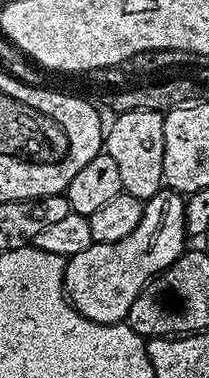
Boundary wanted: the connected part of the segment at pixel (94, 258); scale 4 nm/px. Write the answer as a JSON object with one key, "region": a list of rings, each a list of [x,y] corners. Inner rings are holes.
{"region":[[[161,187],[152,198],[144,202],[142,219],[138,219],[138,227],[134,227],[134,231],[130,231],[126,239],[118,239],[118,243],[94,243],[86,247],[86,251],[78,251],[78,255],[67,258],[64,267],[64,292],[83,317],[103,325],[123,322],[144,284],[179,259],[186,249],[184,202],[185,198],[181,194],[175,193],[173,189]]]}

